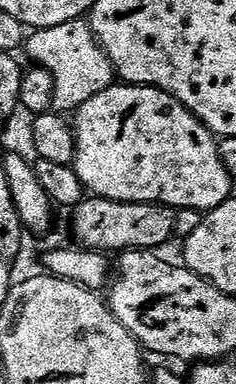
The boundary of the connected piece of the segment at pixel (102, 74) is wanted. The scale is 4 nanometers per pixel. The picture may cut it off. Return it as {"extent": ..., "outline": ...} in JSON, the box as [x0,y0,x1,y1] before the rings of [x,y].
{"extent":[31,19,114,114],"outline":[[[87,19],[62,22],[62,26],[38,28],[31,33],[32,56],[39,67],[53,76],[52,108],[60,114],[72,114],[102,90],[112,87],[114,69],[100,48]]]}

